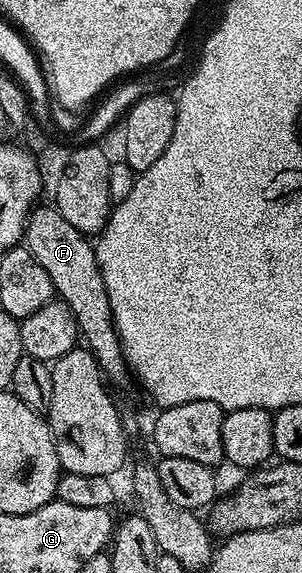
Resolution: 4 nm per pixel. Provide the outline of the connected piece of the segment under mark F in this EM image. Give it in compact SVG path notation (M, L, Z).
M39 205L27 217L25 246L37 257L41 269L49 273L55 286L55 295L73 313L75 324L88 351L93 353L100 371L112 384L129 379L129 368L123 359L123 346L119 344L119 334L111 316L109 297L105 293L105 281L97 265L97 257L92 240L82 235L53 205Z

